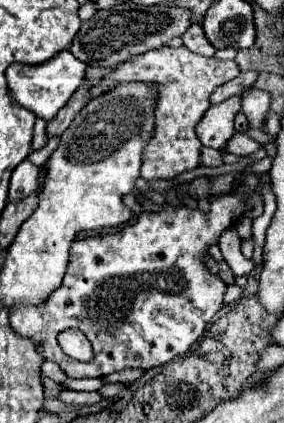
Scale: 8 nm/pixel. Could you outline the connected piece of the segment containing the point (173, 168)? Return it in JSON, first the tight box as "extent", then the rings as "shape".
{"extent":[94,47,240,181],"shape":[[[160,47],[142,55],[136,55],[122,65],[118,65],[114,71],[110,71],[102,83],[94,89],[94,93],[102,93],[114,87],[116,81],[156,81],[162,85],[158,105],[156,105],[156,133],[148,141],[144,149],[144,163],[142,163],[142,179],[148,181],[160,181],[160,179],[178,179],[184,177],[182,173],[190,173],[200,169],[200,149],[202,143],[196,137],[194,127],[204,117],[204,113],[210,107],[210,95],[216,91],[216,87],[224,85],[226,81],[238,77],[240,69],[234,59],[222,61],[216,57],[202,57],[192,53],[184,47]]]}

